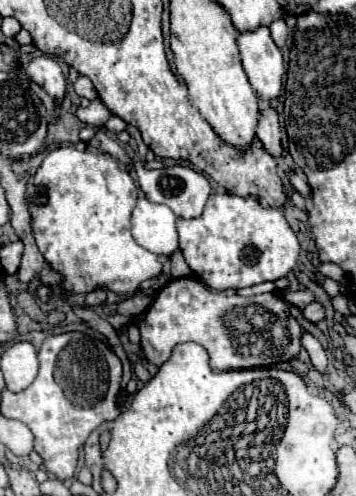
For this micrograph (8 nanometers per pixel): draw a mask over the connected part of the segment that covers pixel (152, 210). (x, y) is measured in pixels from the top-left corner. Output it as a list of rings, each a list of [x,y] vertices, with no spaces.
[[[140,195],[132,211],[132,235],[144,249],[170,257],[178,249],[176,215],[170,207],[152,203],[146,195]]]

